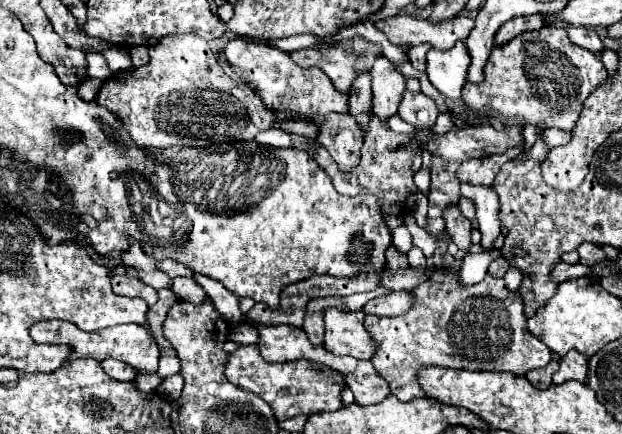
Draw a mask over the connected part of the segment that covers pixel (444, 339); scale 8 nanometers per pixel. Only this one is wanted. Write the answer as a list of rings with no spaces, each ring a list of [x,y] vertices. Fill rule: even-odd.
[[[438,274],[422,282],[418,288],[412,290],[416,296],[416,304],[402,316],[396,318],[380,318],[366,314],[364,328],[370,336],[378,342],[378,352],[374,356],[374,368],[378,374],[390,384],[392,394],[398,396],[400,402],[410,402],[412,398],[426,396],[418,384],[418,372],[426,366],[440,366],[440,368],[454,368],[454,370],[498,370],[498,372],[512,372],[516,376],[526,376],[526,372],[534,368],[544,368],[550,362],[548,346],[532,336],[526,328],[524,320],[524,304],[520,294],[512,294],[504,288],[502,278],[494,278],[486,274],[486,278],[470,288],[460,288],[458,282],[450,286],[442,284],[438,288]]]

